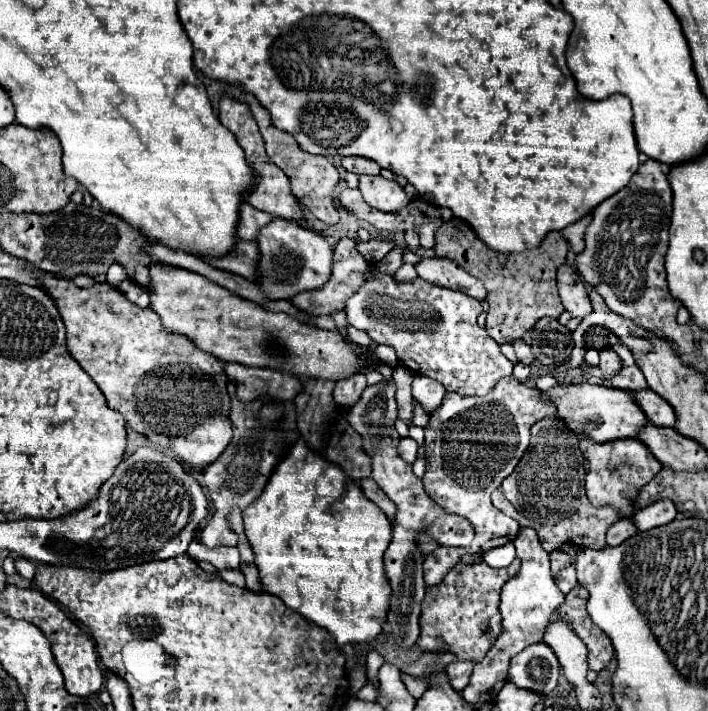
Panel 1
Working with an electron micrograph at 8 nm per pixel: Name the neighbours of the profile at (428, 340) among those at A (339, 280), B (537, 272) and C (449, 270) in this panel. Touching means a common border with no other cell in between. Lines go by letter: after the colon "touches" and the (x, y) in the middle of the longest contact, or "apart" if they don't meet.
A: touches (359, 288)
B: touches (492, 337)
C: touches (449, 288)

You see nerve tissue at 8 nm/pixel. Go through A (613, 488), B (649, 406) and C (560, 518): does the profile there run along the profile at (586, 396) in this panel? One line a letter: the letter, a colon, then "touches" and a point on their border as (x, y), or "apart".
A: touches (606, 442)
B: touches (638, 405)
C: touches (567, 427)

